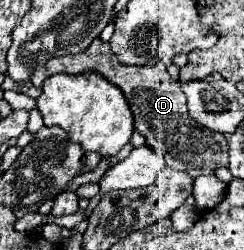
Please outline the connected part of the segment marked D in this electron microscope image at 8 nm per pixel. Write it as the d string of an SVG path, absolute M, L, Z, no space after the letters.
M104 41L92 43L84 53L54 57L48 59L44 65L36 65L32 69L32 83L40 87L46 77L54 73L84 73L84 71L98 71L110 83L122 89L128 99L128 105L134 113L134 129L146 137L148 145L164 157L164 163L176 171L184 171L190 177L210 175L216 167L228 165L228 145L224 135L204 129L196 125L186 111L186 97L180 89L180 79L170 77L162 63L148 65L148 67L124 67L116 61L116 55L110 51L110 45Z

